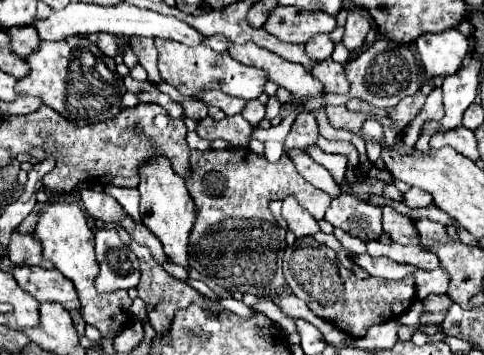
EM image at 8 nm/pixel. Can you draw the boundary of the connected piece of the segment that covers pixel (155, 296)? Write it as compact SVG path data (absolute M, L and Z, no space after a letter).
M133 241L129 247L133 249L133 253L137 255L139 265L141 265L141 281L139 281L139 285L137 285L137 291L139 291L139 297L145 301L147 317L149 317L149 323L153 325L155 331L163 333L163 331L169 327L169 323L171 323L175 311L177 311L177 309L185 309L185 307L189 307L189 305L193 305L193 303L199 305L201 309L209 311L209 307L207 307L207 303L205 303L205 297L203 297L197 289L193 289L189 283L171 277L171 275L151 257L151 251L149 251L147 247L143 247L143 245L135 243L135 241Z

